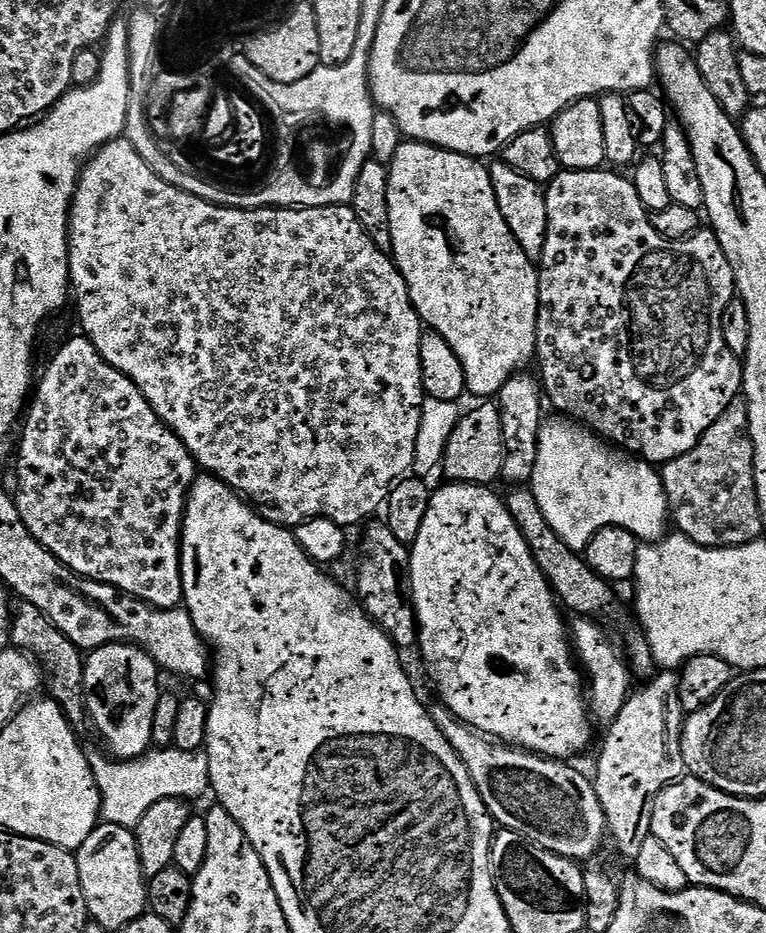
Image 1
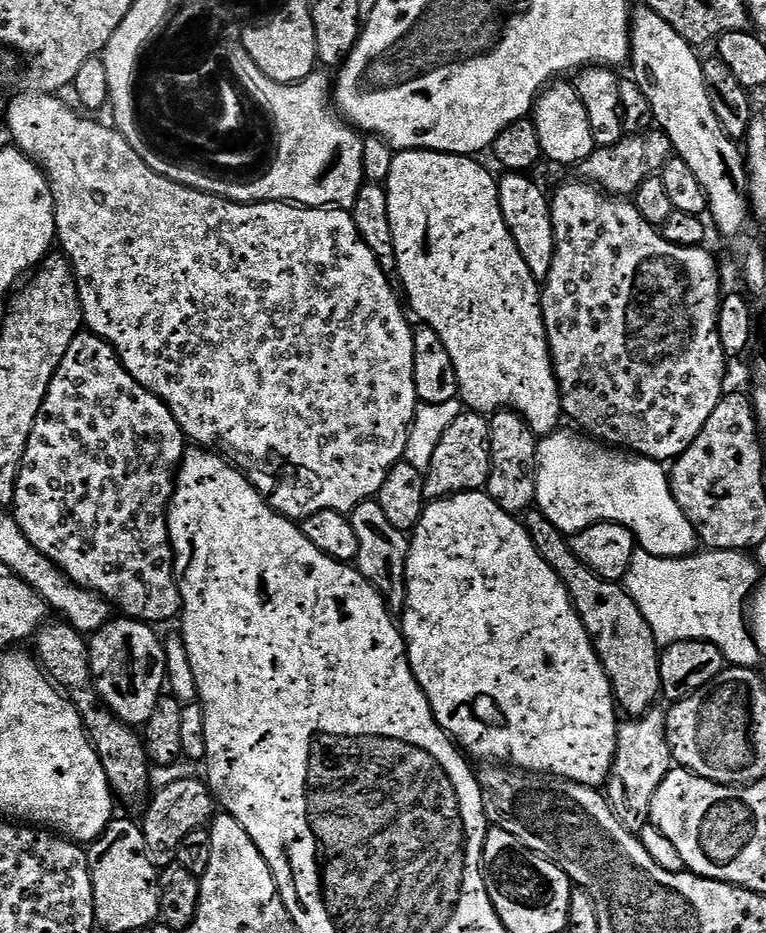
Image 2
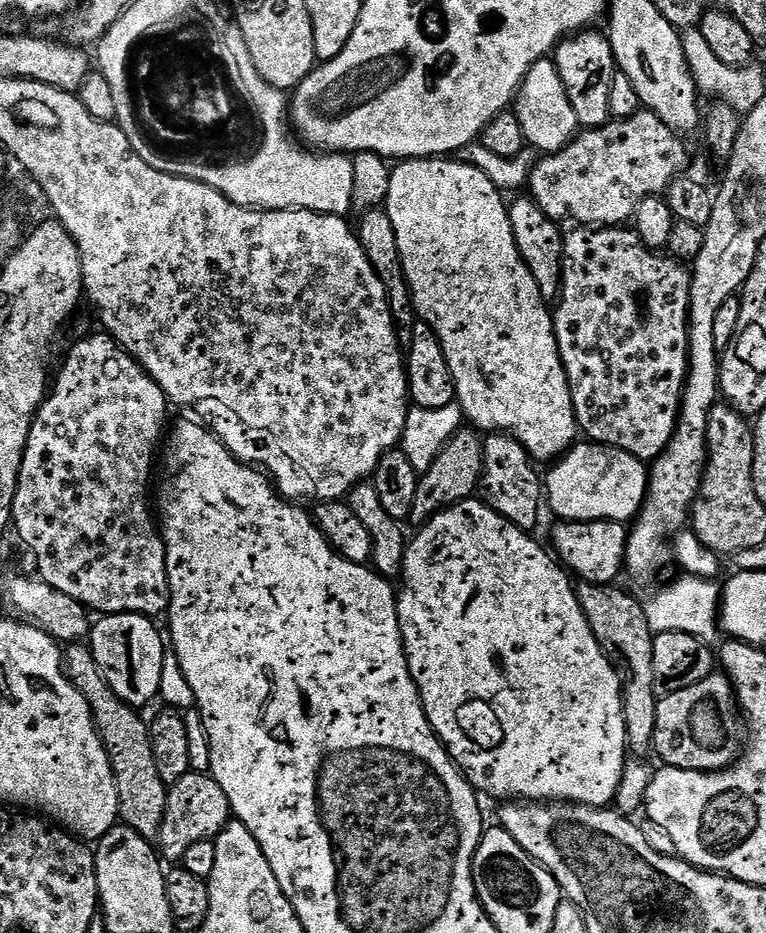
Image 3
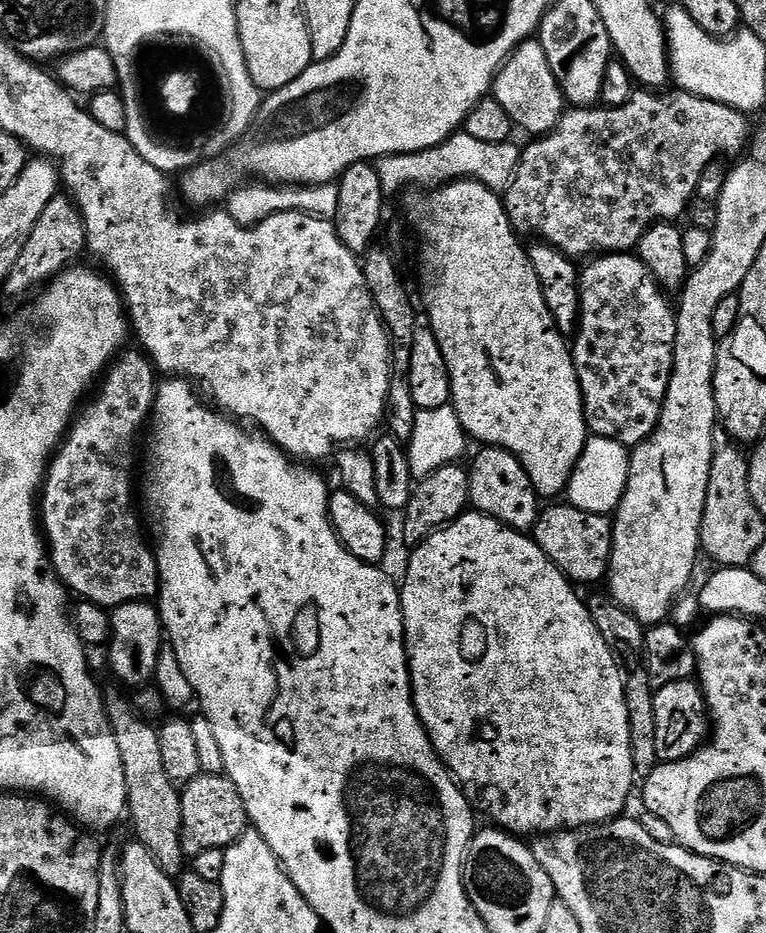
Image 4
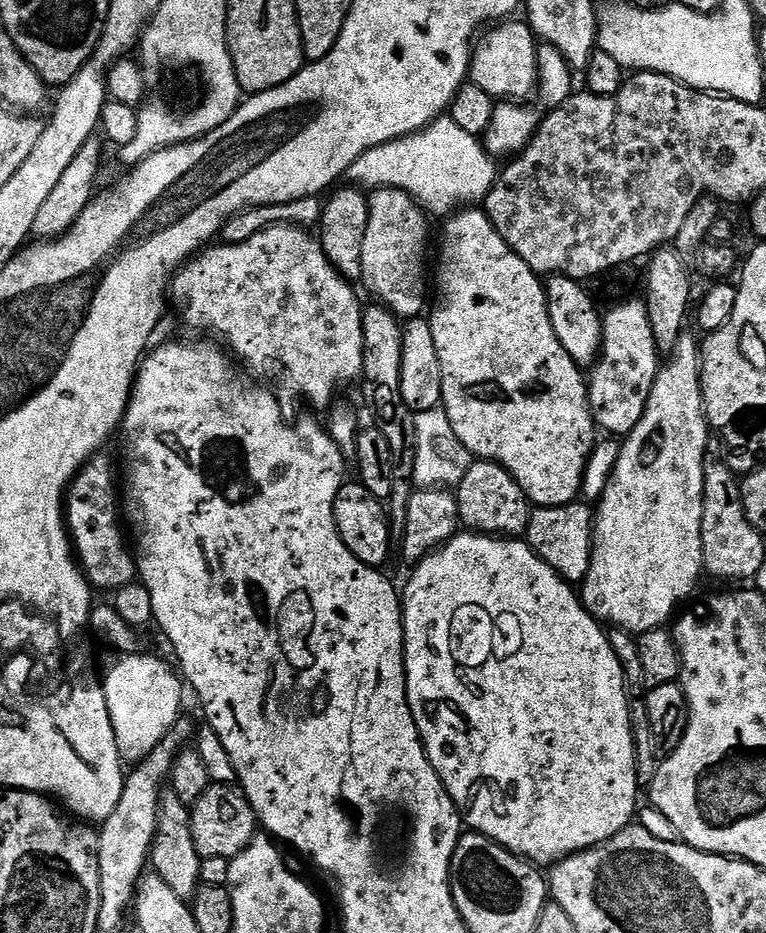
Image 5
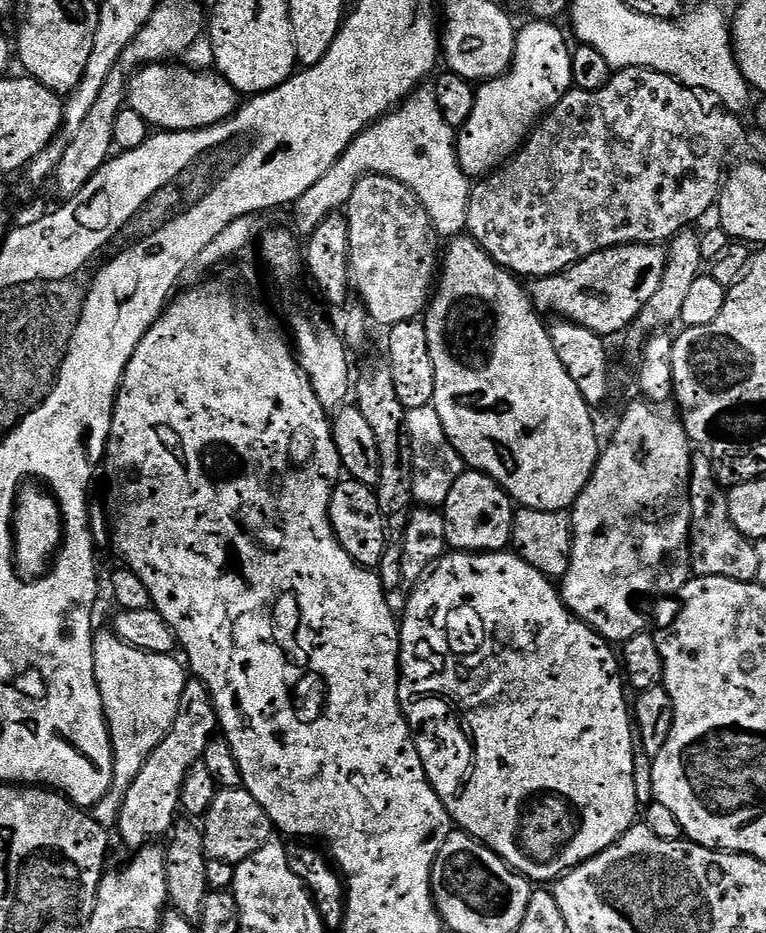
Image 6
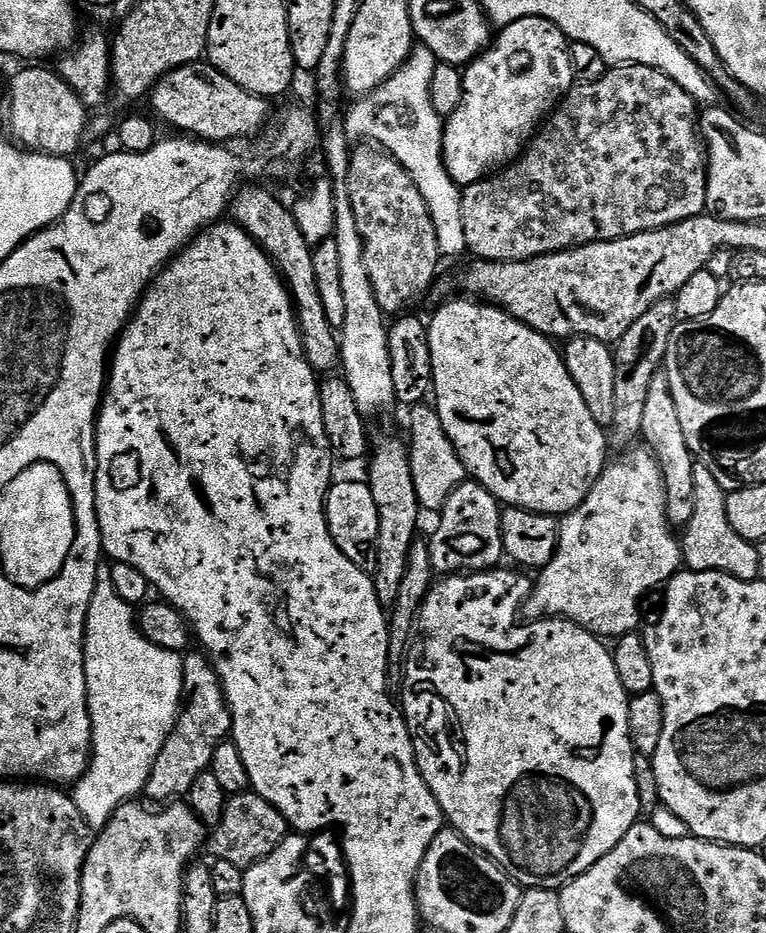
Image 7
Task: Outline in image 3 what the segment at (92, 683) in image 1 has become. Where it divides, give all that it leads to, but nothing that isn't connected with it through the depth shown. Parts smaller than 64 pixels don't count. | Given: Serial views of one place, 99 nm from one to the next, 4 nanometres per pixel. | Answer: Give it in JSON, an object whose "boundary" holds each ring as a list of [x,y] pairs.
{"boundary":[[[123,612],[113,616],[101,615],[92,626],[90,647],[94,662],[98,662],[114,694],[137,710],[143,709],[143,704],[150,703],[164,684],[166,640],[160,637],[156,624],[157,621],[151,616],[143,616],[140,612]]]}

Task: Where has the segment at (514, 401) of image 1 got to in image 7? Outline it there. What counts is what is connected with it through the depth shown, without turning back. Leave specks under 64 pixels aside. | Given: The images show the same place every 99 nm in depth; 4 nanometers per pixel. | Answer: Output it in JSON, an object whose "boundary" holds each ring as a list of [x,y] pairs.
{"boundary":[[[468,478],[450,494],[446,506],[438,514],[440,520],[436,524],[436,533],[428,540],[430,550],[430,562],[433,573],[441,577],[453,574],[467,574],[469,572],[486,572],[501,563],[505,559],[502,546],[502,518],[500,517],[502,505],[486,486],[482,486],[477,480]]]}

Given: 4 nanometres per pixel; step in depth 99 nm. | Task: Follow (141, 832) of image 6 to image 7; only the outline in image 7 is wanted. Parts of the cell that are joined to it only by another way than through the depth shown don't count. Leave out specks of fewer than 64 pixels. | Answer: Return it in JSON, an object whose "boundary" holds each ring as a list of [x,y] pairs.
{"boundary":[[[207,655],[183,657],[182,666],[182,703],[176,725],[166,738],[154,770],[150,770],[146,796],[160,802],[172,802],[187,797],[190,786],[198,779],[198,774],[209,771],[214,758],[214,750],[229,739],[232,731],[232,715],[228,709],[228,700],[224,697],[224,688]]]}

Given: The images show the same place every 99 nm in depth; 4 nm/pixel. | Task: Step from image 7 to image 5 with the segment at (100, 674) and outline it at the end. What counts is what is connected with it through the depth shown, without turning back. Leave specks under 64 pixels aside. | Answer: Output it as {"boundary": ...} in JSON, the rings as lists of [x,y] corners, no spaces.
{"boundary":[[[121,655],[109,666],[108,673],[102,676],[106,706],[110,710],[121,757],[131,762],[145,760],[158,742],[166,738],[168,731],[181,719],[180,707],[184,704],[185,685],[177,669],[173,665],[172,669],[166,661],[156,656],[144,655]]]}

